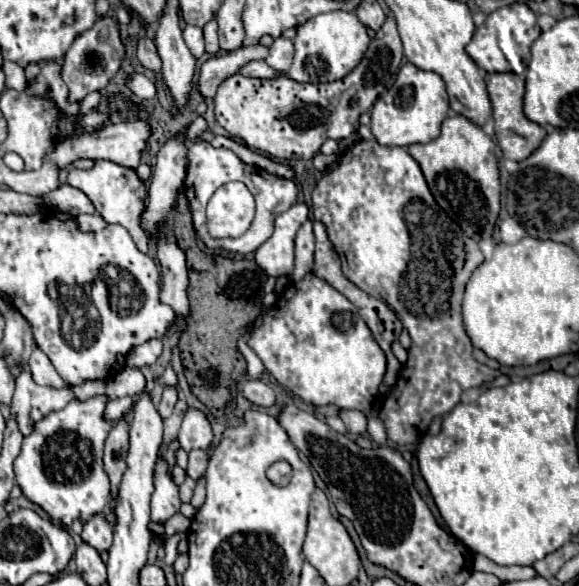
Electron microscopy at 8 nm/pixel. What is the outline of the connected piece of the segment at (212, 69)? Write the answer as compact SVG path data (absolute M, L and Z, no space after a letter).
M254 44L254 46L242 46L242 48L232 50L228 54L212 56L210 60L206 60L202 64L202 70L200 70L200 92L202 92L202 96L212 98L216 94L218 86L230 74L236 74L246 62L266 58L266 54L268 54L266 46Z

